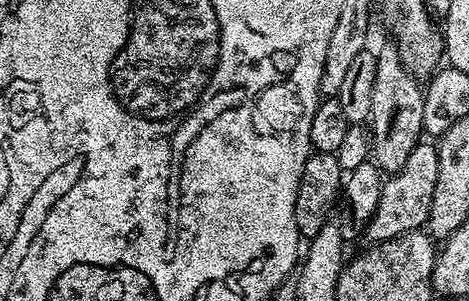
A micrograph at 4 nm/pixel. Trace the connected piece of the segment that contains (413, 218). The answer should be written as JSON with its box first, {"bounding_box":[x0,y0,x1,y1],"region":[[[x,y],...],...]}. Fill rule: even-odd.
{"bounding_box":[365,140,437,243],"region":[[[420,140],[417,148],[409,155],[409,160],[401,167],[401,172],[390,175],[381,188],[381,200],[373,220],[369,220],[365,231],[368,243],[388,242],[402,234],[422,231],[427,224],[429,204],[433,204],[433,191],[437,185],[437,152],[430,141]]]}

